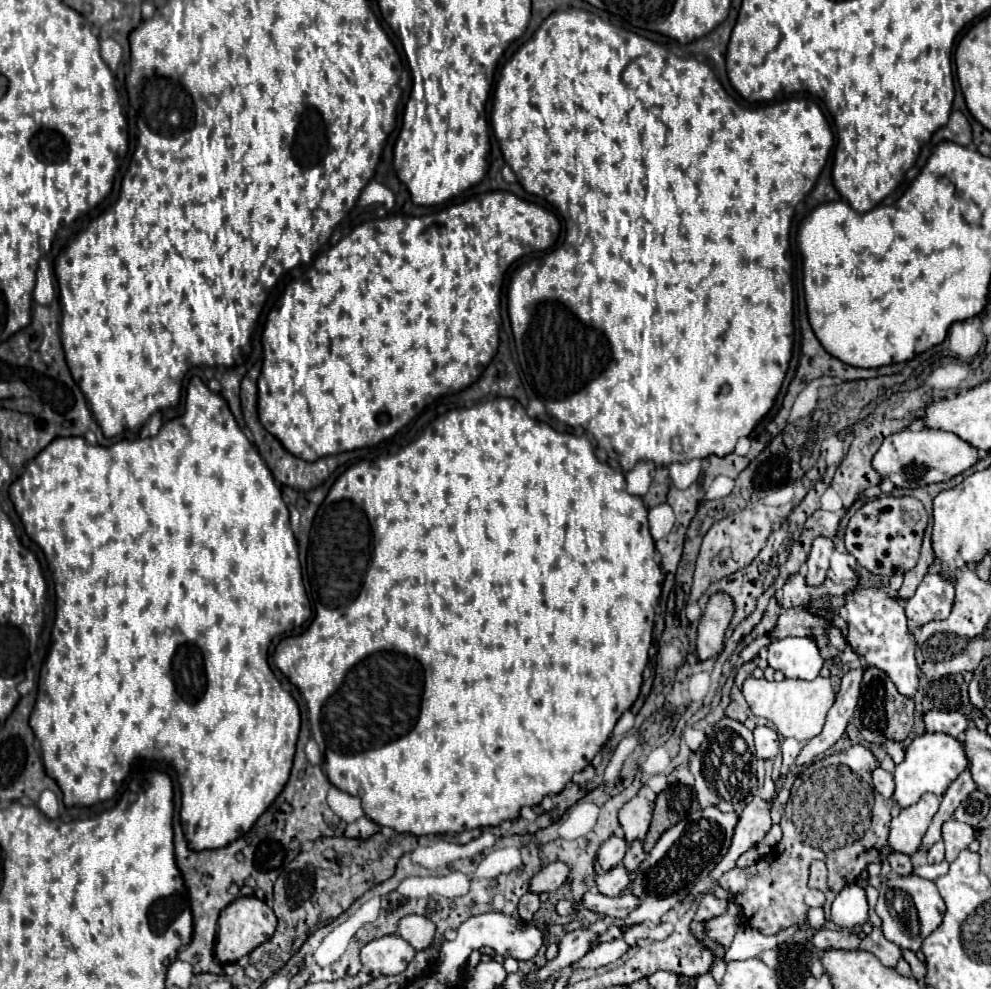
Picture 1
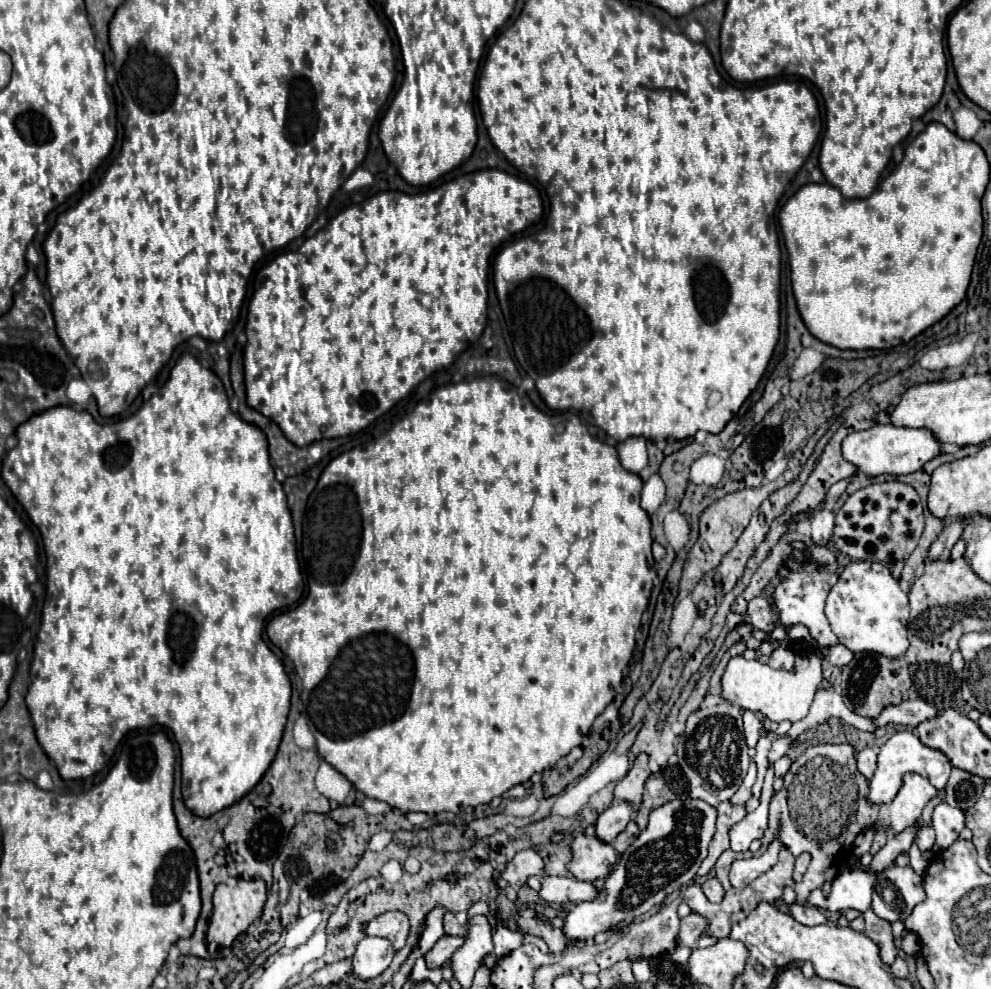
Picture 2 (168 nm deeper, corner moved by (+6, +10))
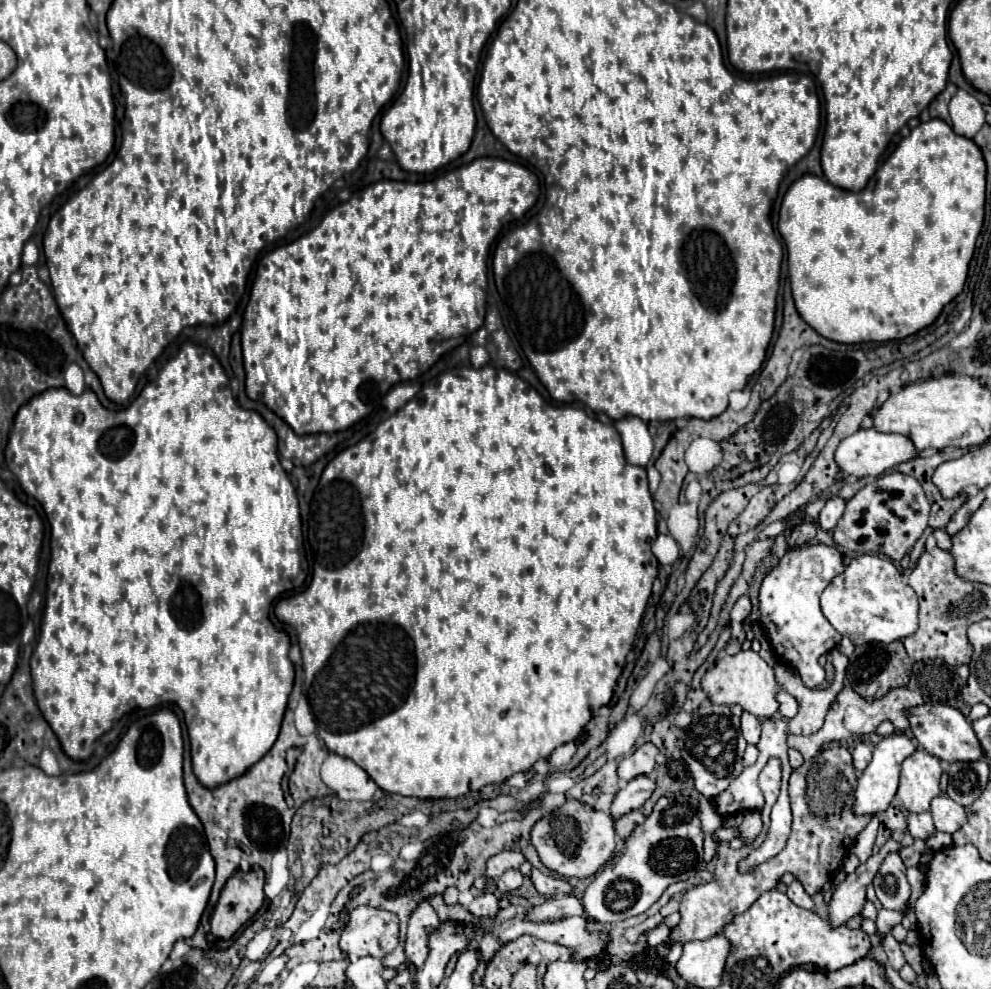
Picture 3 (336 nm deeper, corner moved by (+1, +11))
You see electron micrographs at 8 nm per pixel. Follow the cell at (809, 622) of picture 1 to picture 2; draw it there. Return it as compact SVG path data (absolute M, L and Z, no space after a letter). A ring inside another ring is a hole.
M752 598L748 600L748 612L746 612L746 622L750 622L754 628L764 630L764 632L772 632L774 626L778 624L778 616L776 610L772 606L772 602L764 600L764 598Z

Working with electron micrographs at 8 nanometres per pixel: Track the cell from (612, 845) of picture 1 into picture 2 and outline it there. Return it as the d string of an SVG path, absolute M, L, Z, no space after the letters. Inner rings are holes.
M612 802L612 806L608 810L604 810L598 816L596 822L596 834L600 840L604 842L612 842L630 822L632 816L632 806L628 806L628 802Z

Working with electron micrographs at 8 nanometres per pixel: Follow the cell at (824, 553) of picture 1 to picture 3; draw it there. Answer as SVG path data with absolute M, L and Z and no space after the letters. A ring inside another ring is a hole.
M831 497L827 501L827 505L821 509L821 515L819 515L819 527L823 531L833 531L837 527L837 521L841 519L843 515L843 509L845 509L845 501L839 499L839 497Z

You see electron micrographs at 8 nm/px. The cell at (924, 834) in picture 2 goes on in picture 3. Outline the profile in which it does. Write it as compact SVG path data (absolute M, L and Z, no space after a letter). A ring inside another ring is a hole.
M911 813L909 817L909 833L915 837L915 839L923 839L927 841L931 835L937 833L935 825L933 825L933 817L931 813Z

